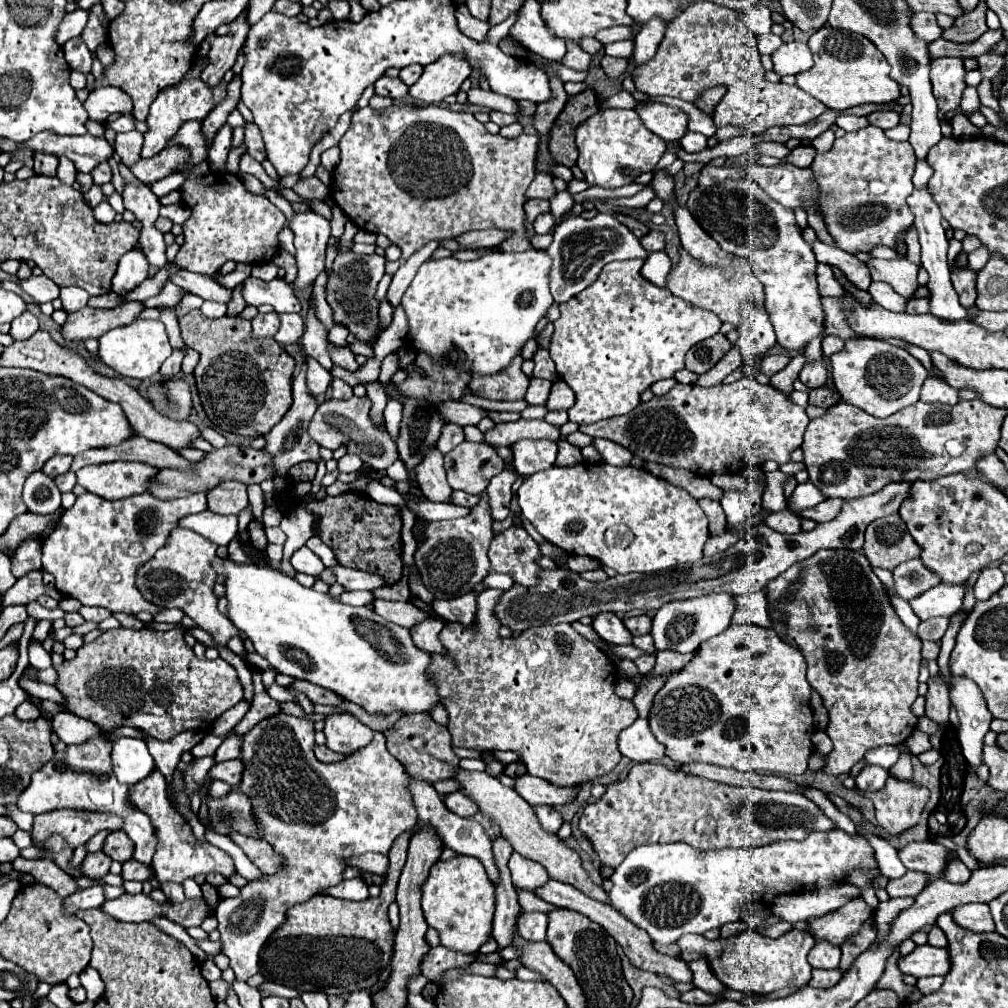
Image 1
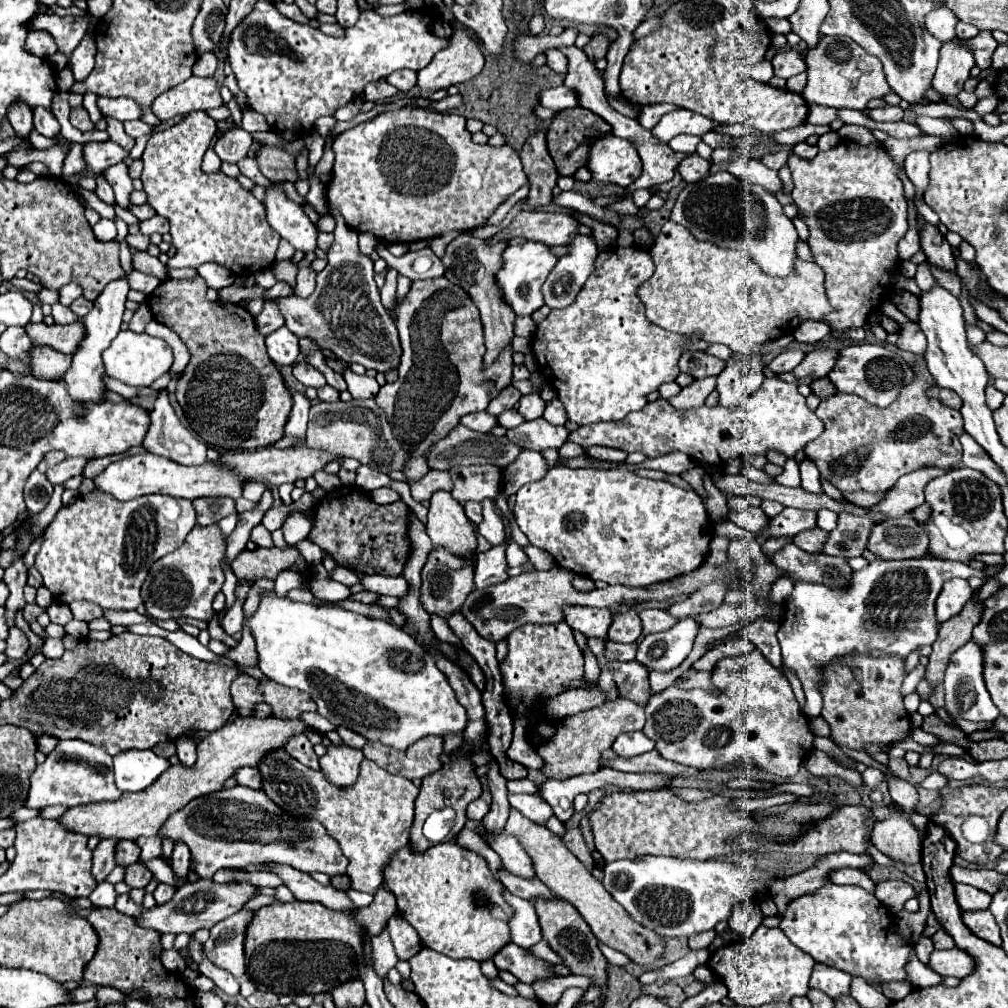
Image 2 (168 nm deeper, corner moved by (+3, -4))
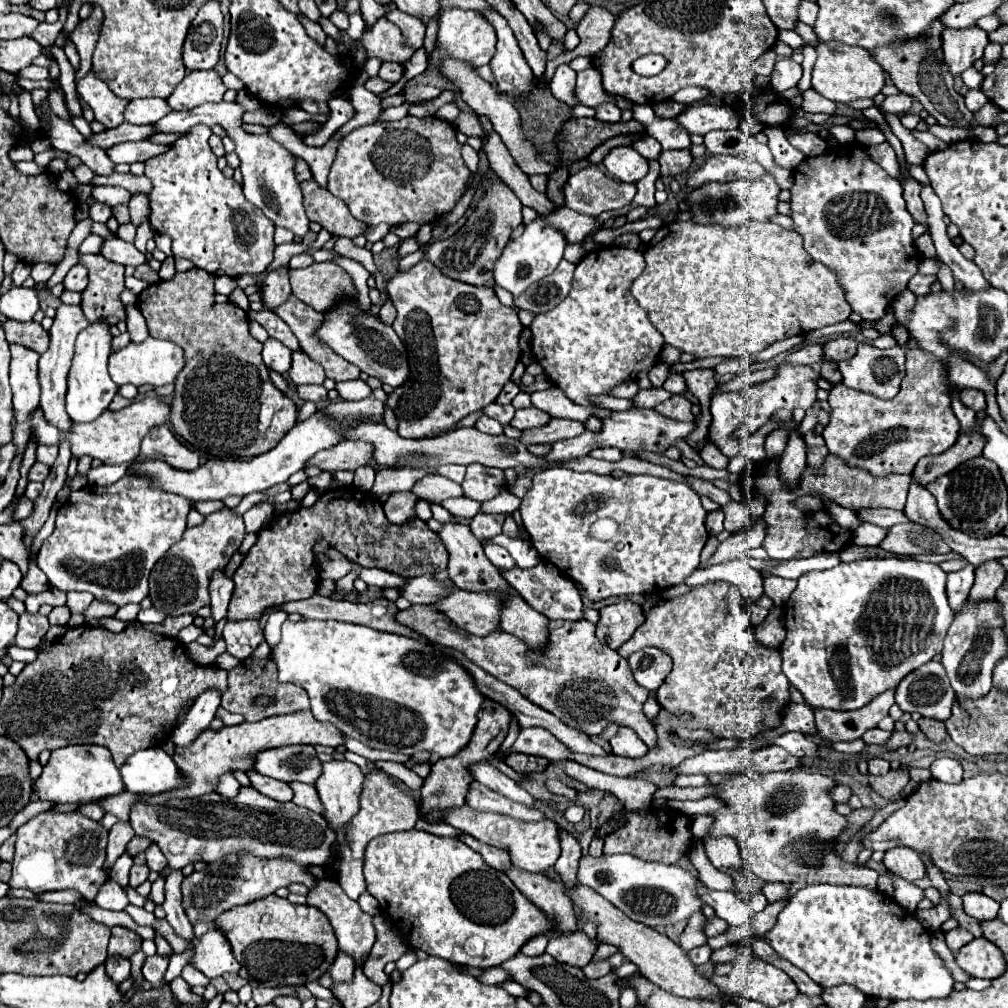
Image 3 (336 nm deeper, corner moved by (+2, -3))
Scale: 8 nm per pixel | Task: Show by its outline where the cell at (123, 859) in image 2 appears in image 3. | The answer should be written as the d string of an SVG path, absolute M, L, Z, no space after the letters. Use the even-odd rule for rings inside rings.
M134 836L134 838L128 842L126 852L128 852L130 856L136 856L136 854L144 852L144 850L146 850L150 844L152 844L152 842L150 842L148 838L144 838L144 836Z

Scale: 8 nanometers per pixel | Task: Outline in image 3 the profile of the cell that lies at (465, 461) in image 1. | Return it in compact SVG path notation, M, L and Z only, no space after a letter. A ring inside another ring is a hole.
M470 464L462 482L466 498L486 502L496 498L506 488L506 476L500 468L484 468L482 464Z

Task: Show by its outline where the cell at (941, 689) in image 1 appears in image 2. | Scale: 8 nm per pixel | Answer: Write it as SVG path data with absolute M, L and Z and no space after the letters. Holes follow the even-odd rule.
M971 597L967 605L961 609L961 613L941 623L939 637L933 643L933 653L927 665L927 679L933 685L943 681L943 673L949 663L949 657L955 653L955 649L959 649L971 639L971 631L981 621L981 615L983 615L983 601Z

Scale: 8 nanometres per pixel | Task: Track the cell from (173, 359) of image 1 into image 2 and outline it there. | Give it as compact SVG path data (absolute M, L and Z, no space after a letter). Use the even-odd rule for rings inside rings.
M167 389L159 391L155 409L151 411L151 425L143 439L143 447L181 465L203 465L207 461L207 445L181 425L169 403Z

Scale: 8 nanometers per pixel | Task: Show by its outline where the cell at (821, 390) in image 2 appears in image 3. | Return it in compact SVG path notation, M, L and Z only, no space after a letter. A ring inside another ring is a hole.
M824 362L824 364L822 364L820 376L822 376L824 380L828 380L832 386L836 386L836 384L842 382L842 376L840 376L840 372L838 372L838 366L832 364L832 362Z

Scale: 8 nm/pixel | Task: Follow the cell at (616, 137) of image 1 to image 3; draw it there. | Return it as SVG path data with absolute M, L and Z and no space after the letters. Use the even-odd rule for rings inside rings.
M616 146L612 148L602 164L606 170L620 182L638 182L648 174L648 160L644 160L634 148L630 146Z

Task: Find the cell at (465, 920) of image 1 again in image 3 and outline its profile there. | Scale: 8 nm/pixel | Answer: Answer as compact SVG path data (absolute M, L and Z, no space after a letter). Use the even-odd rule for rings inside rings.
M406 830L374 838L366 848L364 878L368 892L378 900L380 912L390 916L408 946L472 968L500 966L512 958L532 936L548 934L550 920L508 880L490 868L484 858L456 838L440 838L422 830Z

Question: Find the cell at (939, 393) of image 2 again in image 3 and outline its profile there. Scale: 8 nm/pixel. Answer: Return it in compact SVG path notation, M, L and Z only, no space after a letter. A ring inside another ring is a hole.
M960 390L960 400L964 406L972 408L974 412L980 412L986 408L986 398L984 398L984 392L980 390Z

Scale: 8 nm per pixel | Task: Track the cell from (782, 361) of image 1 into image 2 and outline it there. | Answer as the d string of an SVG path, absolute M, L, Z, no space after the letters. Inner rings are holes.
M787 349L783 353L779 353L771 363L769 363L769 369L773 373L785 373L785 371L793 371L801 361L803 361L805 353L799 351L799 349Z

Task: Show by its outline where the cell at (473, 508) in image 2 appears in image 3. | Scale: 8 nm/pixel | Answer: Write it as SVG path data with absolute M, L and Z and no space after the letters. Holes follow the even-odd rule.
M476 514L470 522L470 530L474 532L474 536L482 538L492 538L496 534L502 532L502 524L504 524L506 514Z

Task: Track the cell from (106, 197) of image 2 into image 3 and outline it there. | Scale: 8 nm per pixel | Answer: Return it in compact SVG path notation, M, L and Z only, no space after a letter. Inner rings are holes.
M96 202L94 206L90 206L90 218L94 222L106 222L110 216L112 216L112 208L108 204Z

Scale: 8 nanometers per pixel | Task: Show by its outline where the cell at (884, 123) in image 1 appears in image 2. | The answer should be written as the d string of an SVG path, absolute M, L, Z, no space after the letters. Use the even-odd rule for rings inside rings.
M885 105L885 107L879 107L879 109L873 109L869 113L869 117L873 121L901 121L903 119L903 109L901 107L893 107L893 105Z

